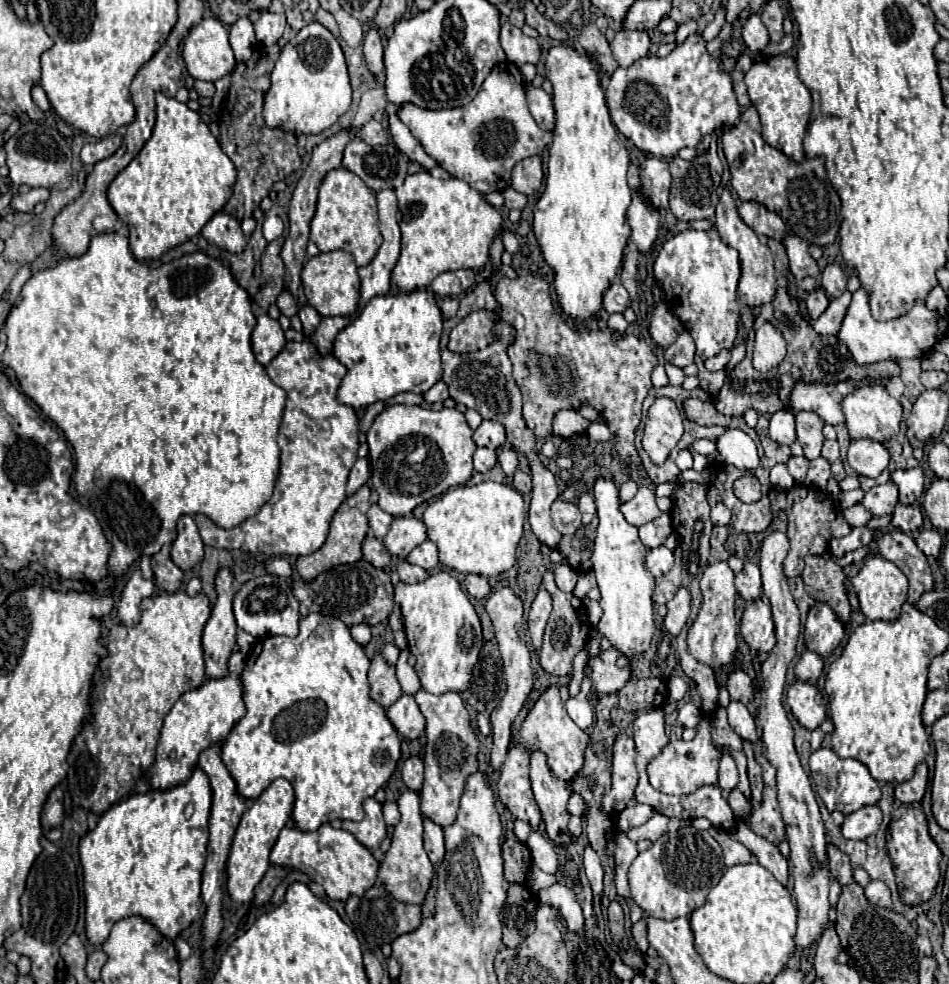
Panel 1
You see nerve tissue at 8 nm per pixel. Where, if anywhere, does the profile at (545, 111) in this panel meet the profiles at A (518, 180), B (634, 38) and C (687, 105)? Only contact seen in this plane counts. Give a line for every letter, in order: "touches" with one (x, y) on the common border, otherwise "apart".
A: apart
B: apart
C: apart

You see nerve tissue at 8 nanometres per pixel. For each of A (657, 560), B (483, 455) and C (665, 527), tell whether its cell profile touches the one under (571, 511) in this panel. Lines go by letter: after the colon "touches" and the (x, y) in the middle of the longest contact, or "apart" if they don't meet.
A: apart
B: apart
C: apart

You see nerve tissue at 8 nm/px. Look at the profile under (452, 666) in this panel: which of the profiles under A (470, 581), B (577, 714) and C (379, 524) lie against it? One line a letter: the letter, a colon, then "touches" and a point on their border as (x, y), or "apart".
A: touches (466, 591)
B: apart
C: apart

